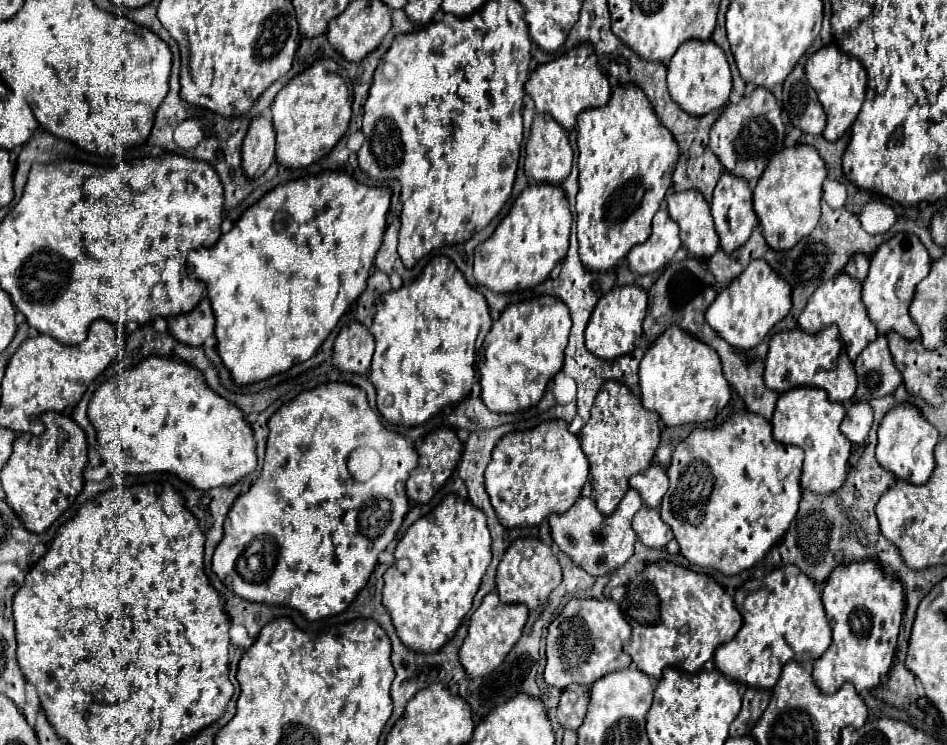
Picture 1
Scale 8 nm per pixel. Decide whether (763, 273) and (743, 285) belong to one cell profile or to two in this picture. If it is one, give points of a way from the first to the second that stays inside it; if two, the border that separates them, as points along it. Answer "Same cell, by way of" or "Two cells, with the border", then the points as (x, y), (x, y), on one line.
Same cell, by way of (762, 265), (746, 280)

